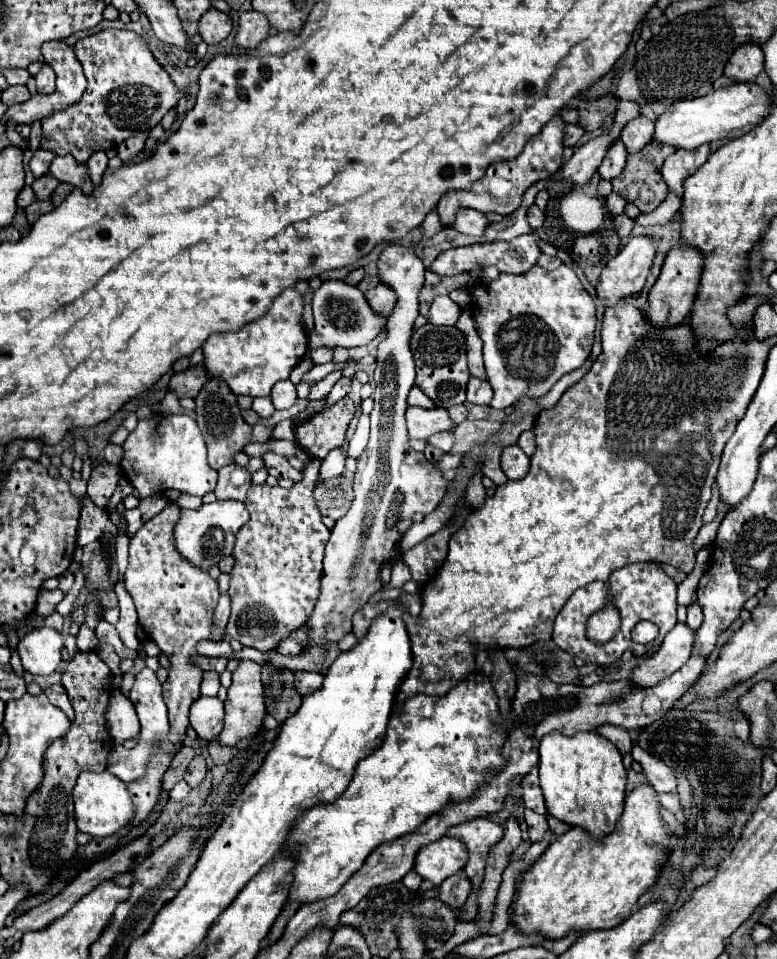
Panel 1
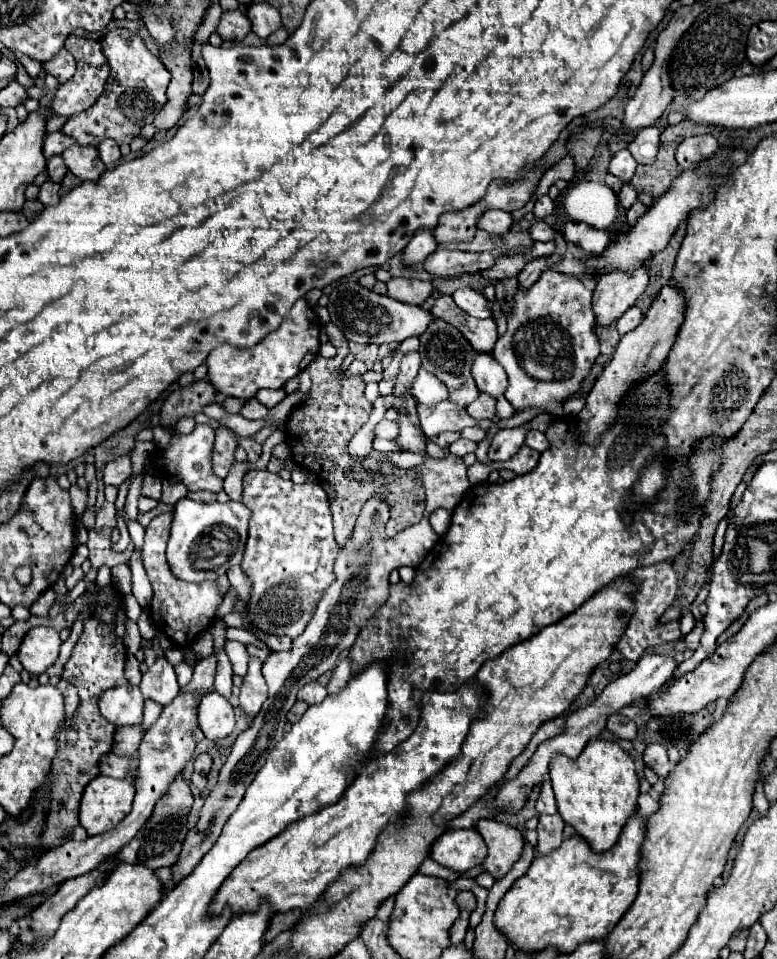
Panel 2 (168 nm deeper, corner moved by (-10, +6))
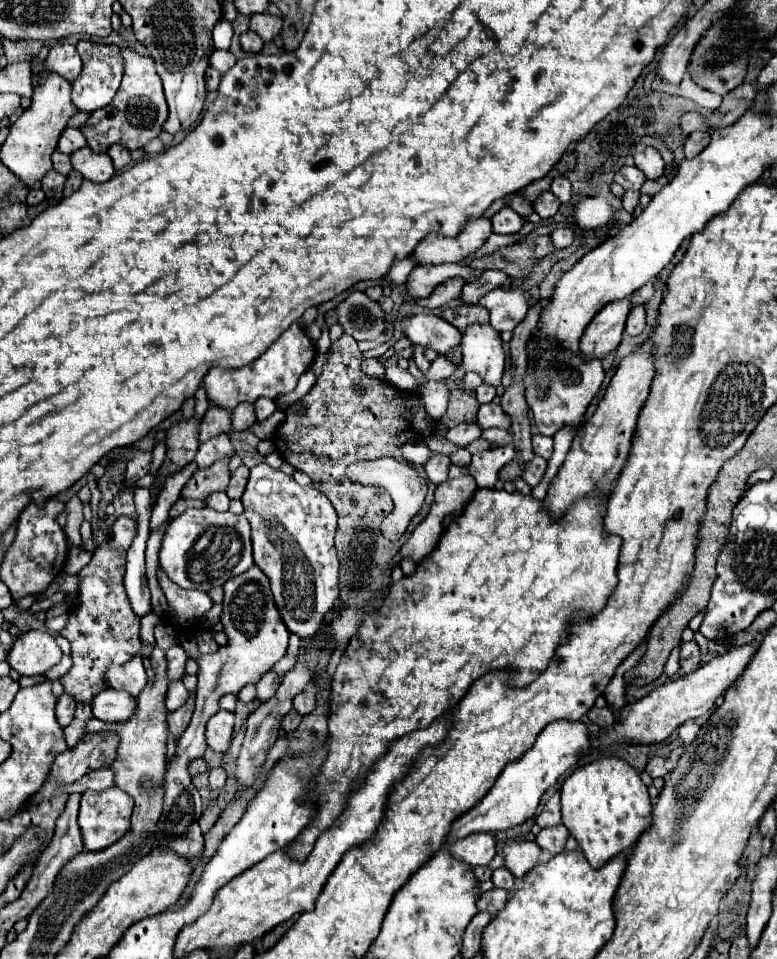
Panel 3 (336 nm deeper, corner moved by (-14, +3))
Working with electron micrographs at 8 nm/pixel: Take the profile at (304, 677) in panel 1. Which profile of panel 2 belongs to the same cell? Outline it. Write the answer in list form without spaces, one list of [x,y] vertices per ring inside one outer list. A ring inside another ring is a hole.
[[[313,680],[311,684],[305,684],[305,686],[299,690],[299,694],[297,694],[297,698],[299,698],[299,700],[307,700],[307,704],[317,704],[317,702],[321,702],[325,696],[327,696],[327,690],[325,690],[325,686],[319,684],[317,680]]]

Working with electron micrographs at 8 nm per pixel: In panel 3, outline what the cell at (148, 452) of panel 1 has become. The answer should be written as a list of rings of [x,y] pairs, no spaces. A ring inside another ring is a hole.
[[[221,433],[221,435],[217,435],[217,437],[213,437],[213,439],[205,441],[205,443],[201,443],[195,461],[197,461],[199,467],[209,467],[209,465],[215,463],[217,459],[233,457],[233,455],[235,455],[235,449],[233,449],[233,445],[231,445],[229,435]]]

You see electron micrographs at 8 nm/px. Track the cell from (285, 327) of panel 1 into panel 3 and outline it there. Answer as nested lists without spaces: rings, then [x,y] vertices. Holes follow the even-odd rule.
[[[295,323],[291,325],[259,359],[255,359],[253,363],[249,363],[247,367],[241,369],[233,369],[233,371],[223,371],[219,367],[211,369],[205,379],[203,379],[203,389],[207,393],[207,399],[217,405],[223,407],[227,411],[233,411],[239,403],[247,401],[253,403],[259,397],[269,397],[269,399],[277,399],[279,395],[291,393],[299,381],[299,377],[309,369],[309,365],[313,363],[317,355],[317,349],[313,345],[313,341],[307,337],[307,333]]]

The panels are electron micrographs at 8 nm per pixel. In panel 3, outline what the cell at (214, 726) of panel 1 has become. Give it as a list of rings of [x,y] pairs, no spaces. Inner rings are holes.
[[[217,711],[209,721],[207,721],[207,731],[205,731],[205,739],[207,739],[207,747],[213,749],[215,753],[225,753],[231,745],[231,737],[233,737],[233,713],[229,711]]]

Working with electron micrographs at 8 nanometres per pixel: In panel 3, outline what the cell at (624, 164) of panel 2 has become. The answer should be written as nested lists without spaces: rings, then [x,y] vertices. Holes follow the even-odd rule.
[[[625,165],[625,167],[615,175],[615,183],[619,183],[623,189],[635,189],[635,191],[639,191],[641,185],[645,183],[645,175],[643,175],[643,171],[639,171],[635,165]]]

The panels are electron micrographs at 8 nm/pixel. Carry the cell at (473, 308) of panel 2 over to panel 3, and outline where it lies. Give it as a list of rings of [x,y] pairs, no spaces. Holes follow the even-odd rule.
[[[497,287],[479,299],[479,305],[489,309],[491,313],[491,327],[499,333],[513,331],[525,319],[529,307],[537,303],[539,297],[533,297],[523,289],[503,289],[503,287]]]

